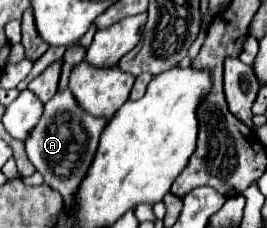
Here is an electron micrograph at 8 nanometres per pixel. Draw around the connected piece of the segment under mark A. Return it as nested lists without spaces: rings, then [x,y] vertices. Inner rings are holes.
[[[65,90],[65,92],[57,92],[45,104],[45,112],[43,112],[39,124],[27,138],[25,148],[27,148],[29,160],[43,174],[45,184],[49,184],[53,190],[61,192],[65,202],[69,202],[73,198],[73,192],[77,190],[79,182],[87,174],[87,168],[93,162],[97,144],[99,144],[99,134],[105,128],[105,124],[107,124],[107,120],[85,114],[77,106],[73,94],[69,90]]]

